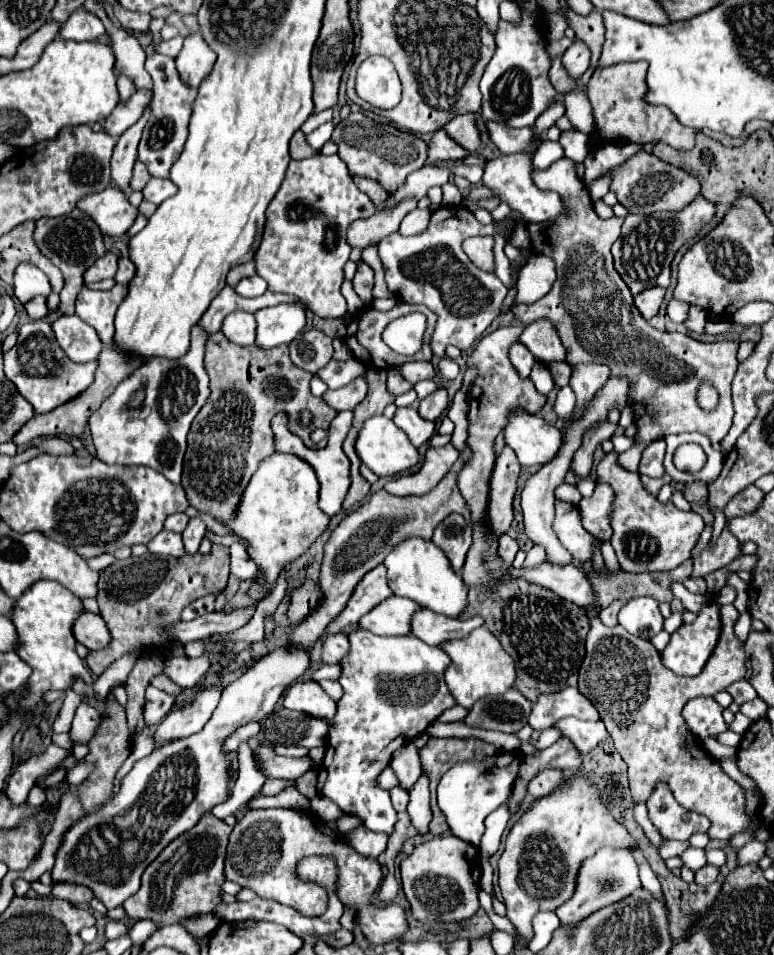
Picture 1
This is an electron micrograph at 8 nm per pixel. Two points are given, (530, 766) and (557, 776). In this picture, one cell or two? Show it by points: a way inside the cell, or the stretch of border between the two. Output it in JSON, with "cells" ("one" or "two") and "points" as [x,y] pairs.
{"cells":"two","points":[[526,794],[526,784],[533,777],[535,777],[535,775],[538,775],[539,771],[555,768],[560,769],[561,771],[564,771],[567,774]]}

